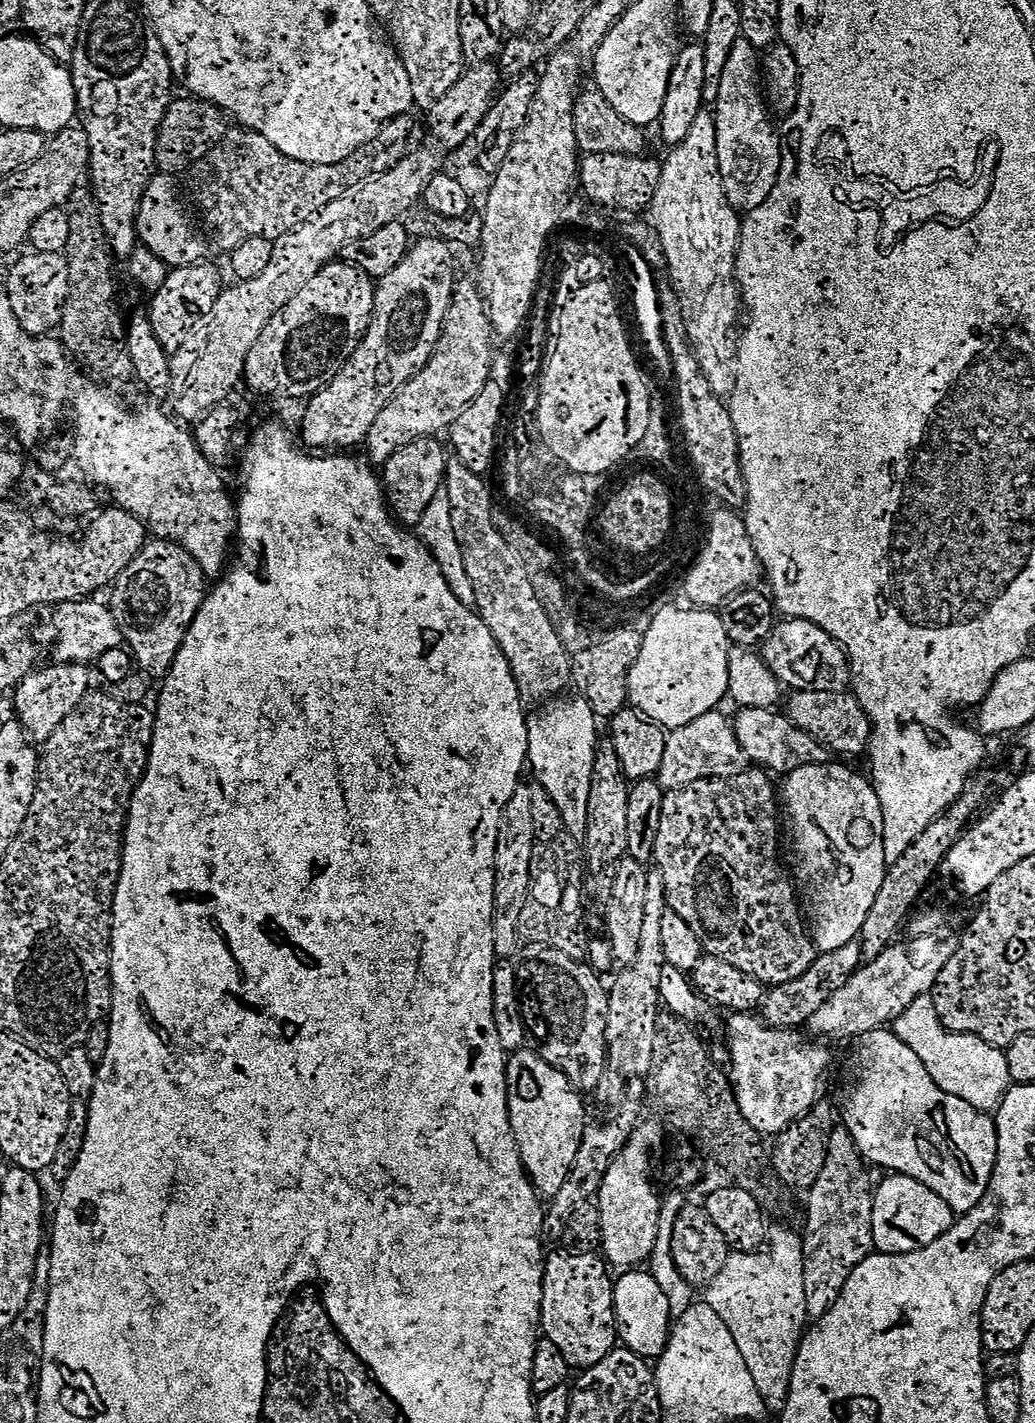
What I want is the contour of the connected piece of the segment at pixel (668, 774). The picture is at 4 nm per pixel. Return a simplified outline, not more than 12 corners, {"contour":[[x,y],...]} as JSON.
{"contour":[[717,710],[669,731],[660,787],[728,778],[740,744]]}

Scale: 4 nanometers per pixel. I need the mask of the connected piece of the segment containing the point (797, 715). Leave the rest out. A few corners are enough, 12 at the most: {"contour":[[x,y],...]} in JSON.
{"contour":[[851,691],[798,692],[786,715],[840,756],[870,748]]}

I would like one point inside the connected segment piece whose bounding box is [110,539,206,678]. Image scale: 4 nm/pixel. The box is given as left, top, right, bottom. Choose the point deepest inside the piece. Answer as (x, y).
(153, 654)

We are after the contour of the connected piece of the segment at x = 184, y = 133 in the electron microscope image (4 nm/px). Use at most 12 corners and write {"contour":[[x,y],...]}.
{"contour":[[173,99],[157,134],[164,174],[195,169],[230,120],[208,100]]}

